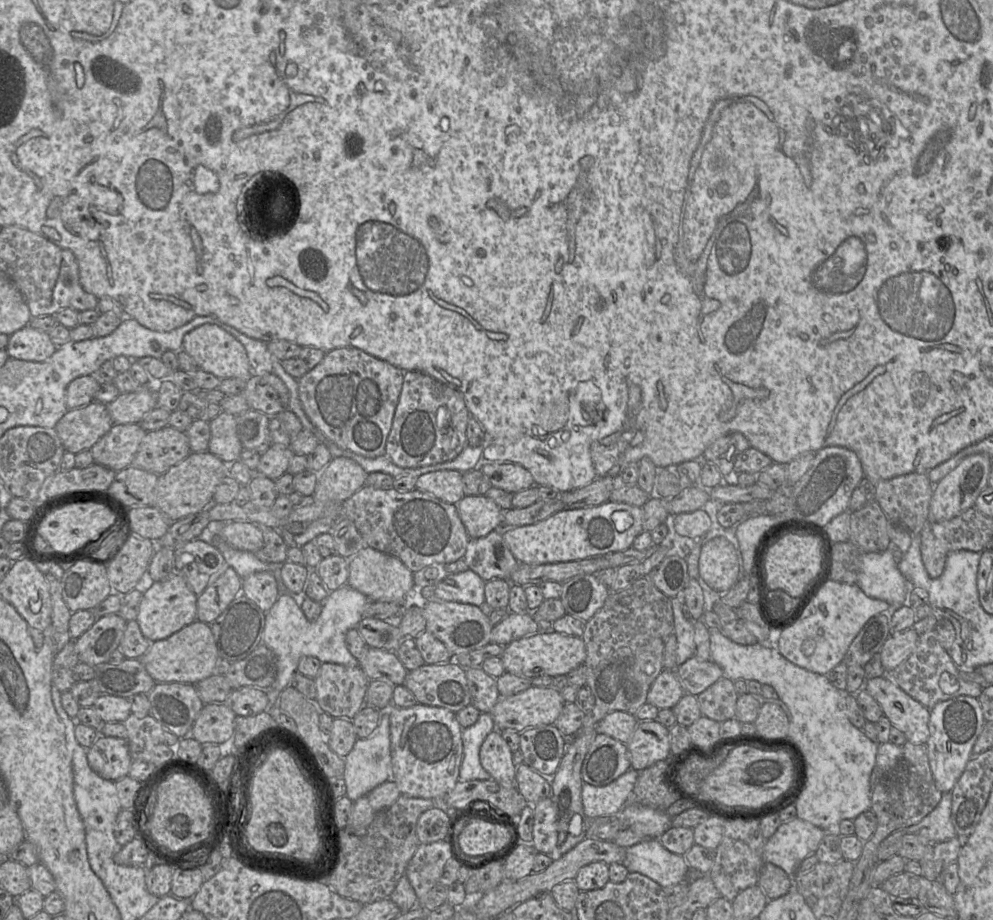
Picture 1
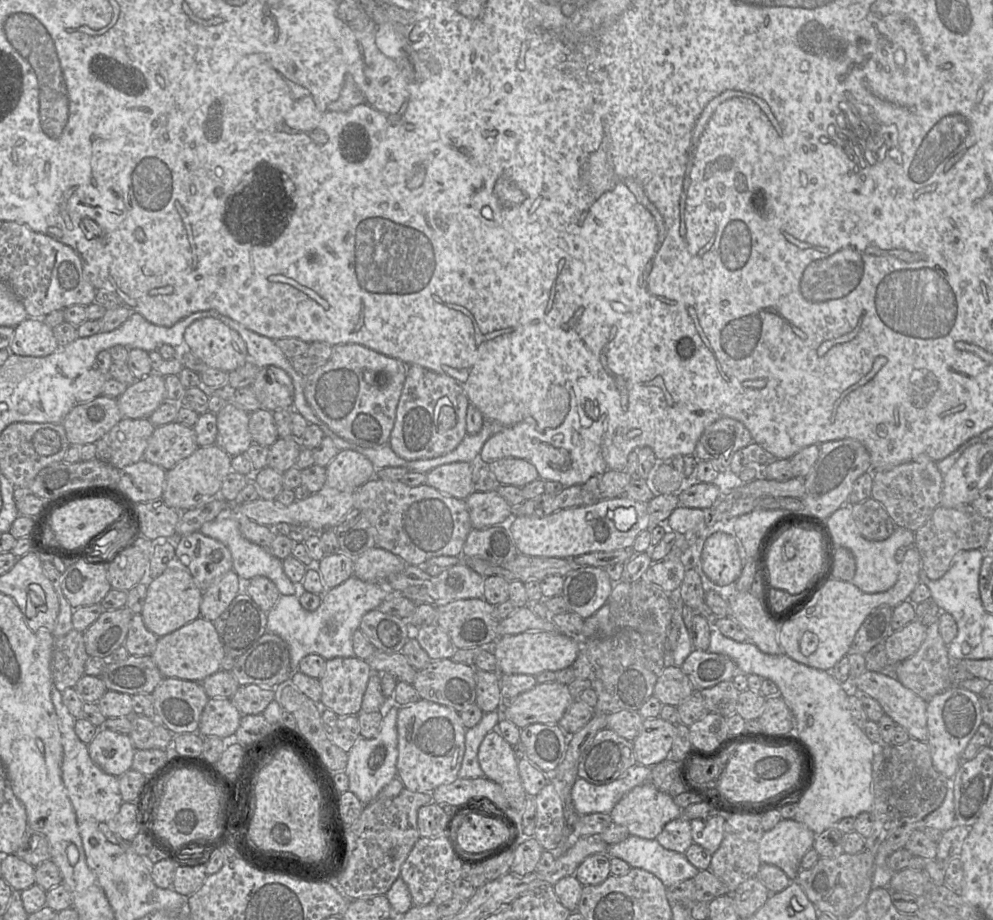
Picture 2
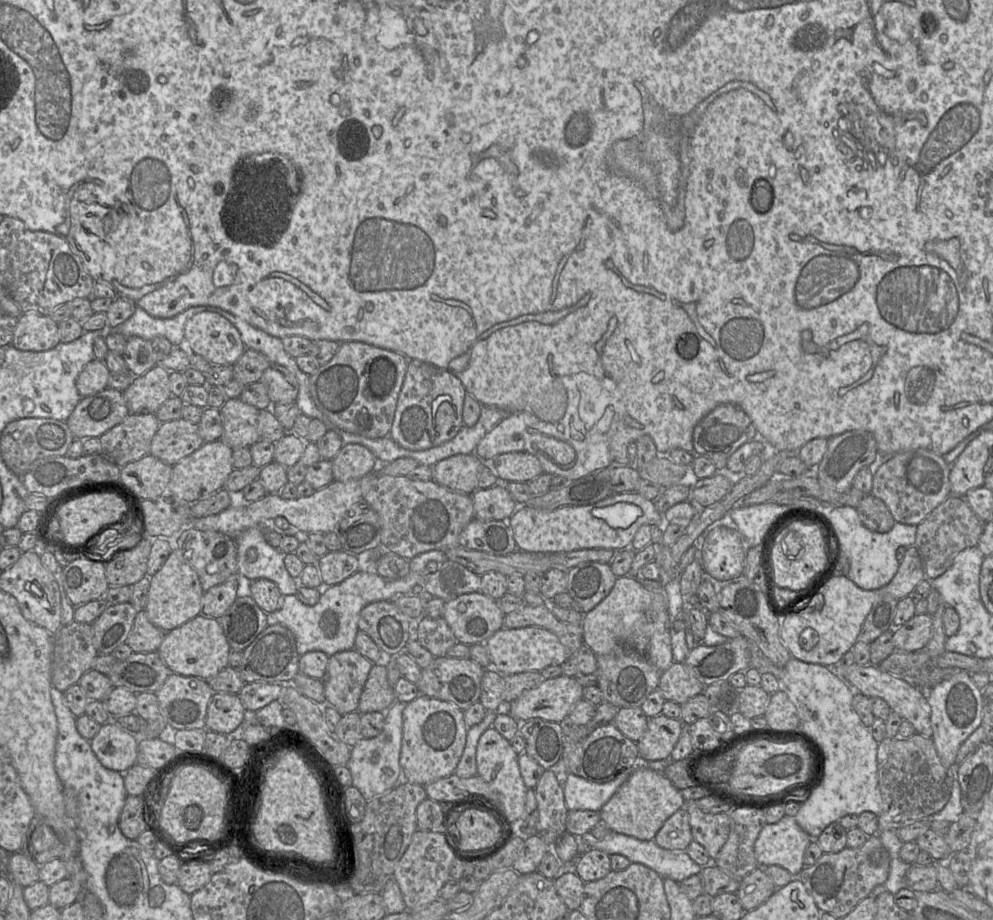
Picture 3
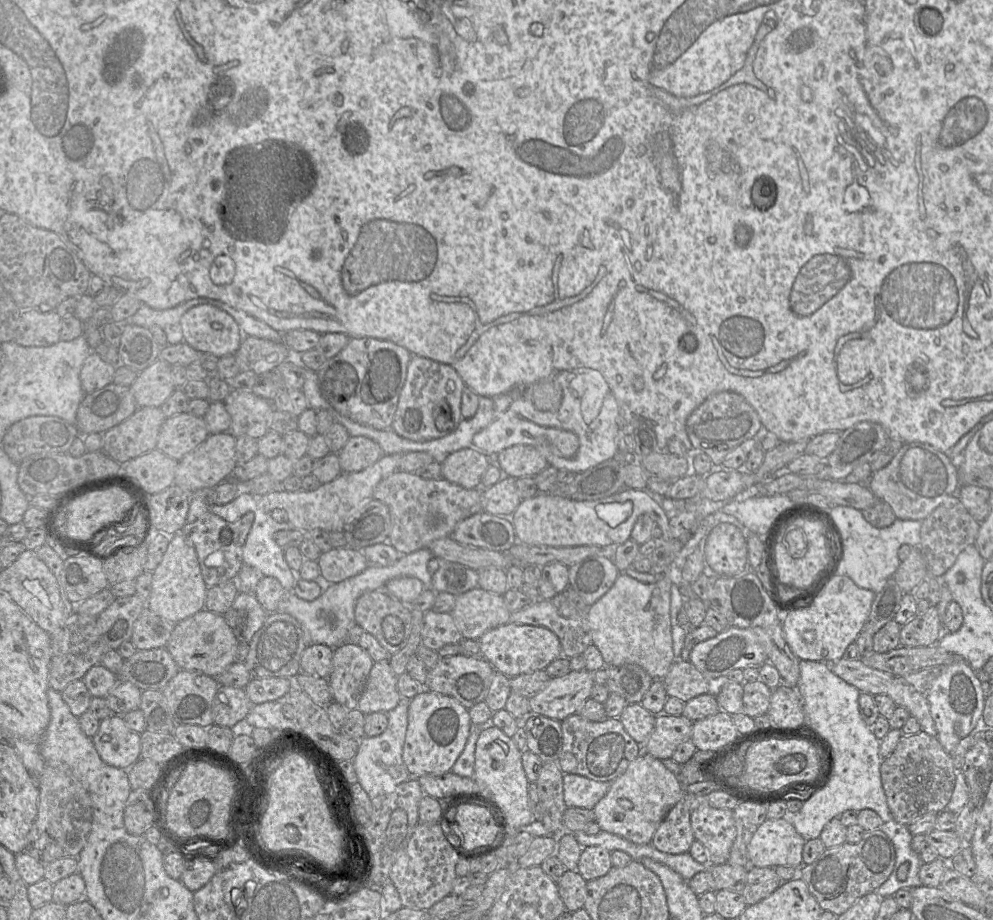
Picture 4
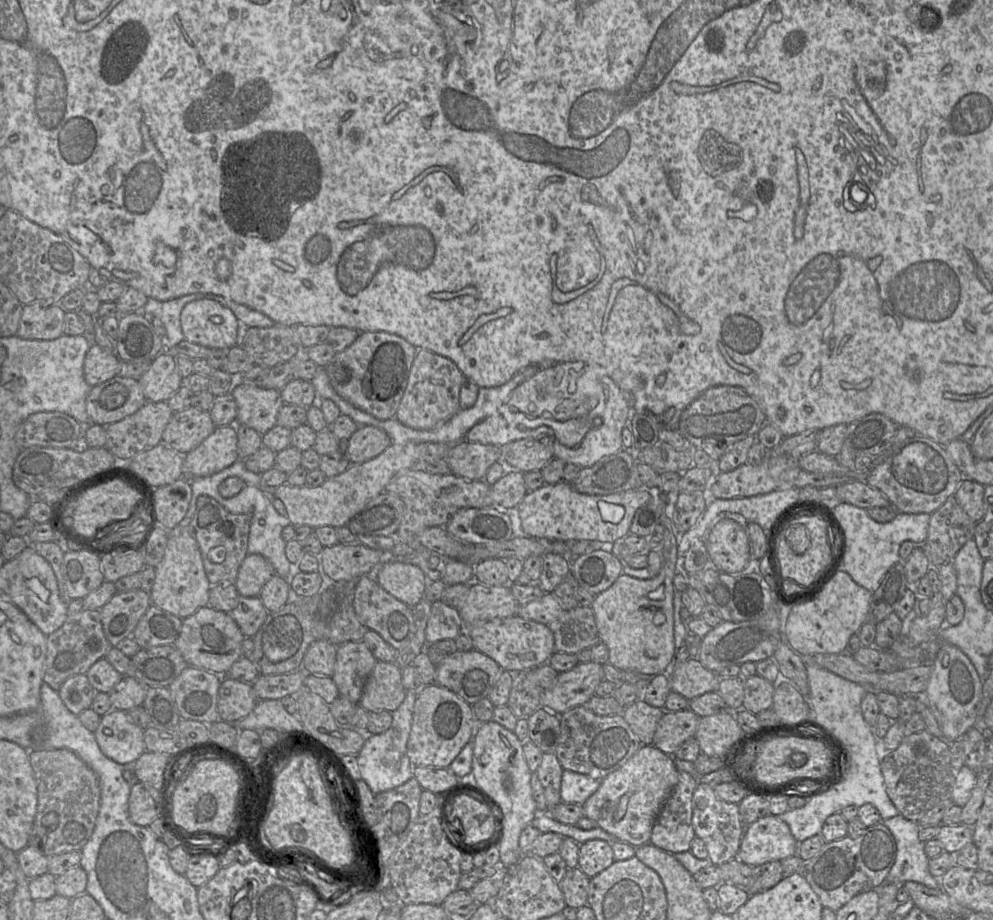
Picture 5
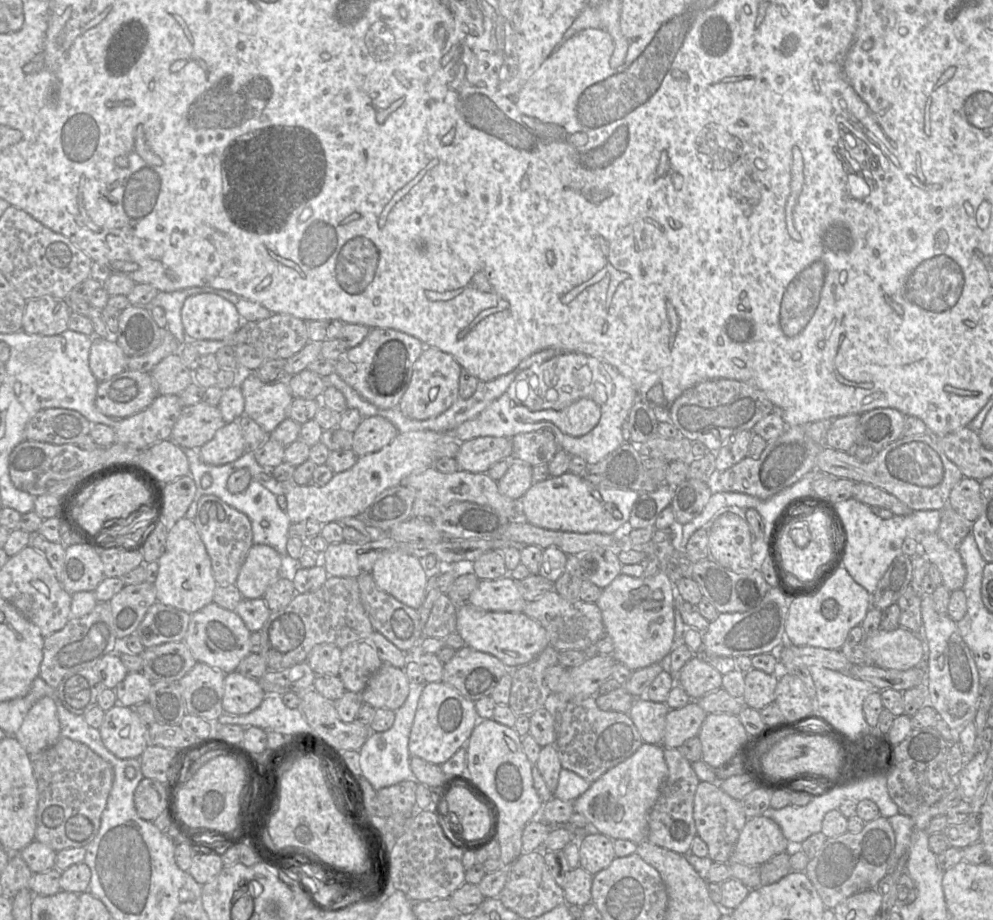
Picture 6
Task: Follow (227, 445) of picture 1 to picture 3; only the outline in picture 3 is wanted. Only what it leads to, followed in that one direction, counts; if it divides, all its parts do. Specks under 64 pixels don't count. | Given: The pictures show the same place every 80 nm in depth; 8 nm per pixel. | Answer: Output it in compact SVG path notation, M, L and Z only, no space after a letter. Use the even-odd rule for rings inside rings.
M230 398L220 408L223 426L222 440L232 449L250 447L260 440L258 417L261 410L243 402L240 398Z

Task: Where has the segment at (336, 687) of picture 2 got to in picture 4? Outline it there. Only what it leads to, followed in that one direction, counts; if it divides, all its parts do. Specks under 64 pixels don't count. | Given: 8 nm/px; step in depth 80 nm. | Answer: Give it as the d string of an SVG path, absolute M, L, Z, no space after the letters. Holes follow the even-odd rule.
M356 642L334 648L327 678L332 701L349 710L356 709L373 664L369 653Z

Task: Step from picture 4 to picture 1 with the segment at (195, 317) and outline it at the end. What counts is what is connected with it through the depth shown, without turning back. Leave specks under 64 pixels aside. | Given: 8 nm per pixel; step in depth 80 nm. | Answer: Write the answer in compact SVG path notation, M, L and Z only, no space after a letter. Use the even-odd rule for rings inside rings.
M203 324L188 332L183 338L182 350L194 359L200 370L213 374L221 380L239 378L248 381L252 376L244 346L215 324Z

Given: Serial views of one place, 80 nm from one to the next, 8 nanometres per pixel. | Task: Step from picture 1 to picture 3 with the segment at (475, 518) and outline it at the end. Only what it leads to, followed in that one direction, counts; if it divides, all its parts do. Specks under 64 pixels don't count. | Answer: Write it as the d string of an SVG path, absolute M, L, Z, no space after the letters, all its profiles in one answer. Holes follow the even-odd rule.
M501 482L490 488L478 488L471 497L474 518L479 520L502 520L510 517L519 506Z

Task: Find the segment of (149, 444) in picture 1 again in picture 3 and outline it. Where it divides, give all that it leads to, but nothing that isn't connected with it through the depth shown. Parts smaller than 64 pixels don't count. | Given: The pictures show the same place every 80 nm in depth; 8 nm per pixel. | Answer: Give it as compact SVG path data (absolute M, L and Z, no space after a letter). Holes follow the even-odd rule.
M180 417L160 424L151 441L150 454L173 466L203 443L198 424Z

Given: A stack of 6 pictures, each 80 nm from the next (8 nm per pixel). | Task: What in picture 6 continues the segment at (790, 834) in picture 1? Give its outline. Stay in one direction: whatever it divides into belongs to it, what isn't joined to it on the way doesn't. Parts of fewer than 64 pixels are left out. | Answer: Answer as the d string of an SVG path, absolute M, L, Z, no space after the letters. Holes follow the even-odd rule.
M756 816L747 819L729 862L761 866L773 856L790 851L791 847L775 821Z

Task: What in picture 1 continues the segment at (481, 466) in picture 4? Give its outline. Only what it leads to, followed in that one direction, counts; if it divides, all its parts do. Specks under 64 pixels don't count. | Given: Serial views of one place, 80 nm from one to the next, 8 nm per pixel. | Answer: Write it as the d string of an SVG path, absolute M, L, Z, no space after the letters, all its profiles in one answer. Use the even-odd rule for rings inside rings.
M437 470L419 476L415 488L429 492L440 500L456 504L464 495L463 473L457 470Z

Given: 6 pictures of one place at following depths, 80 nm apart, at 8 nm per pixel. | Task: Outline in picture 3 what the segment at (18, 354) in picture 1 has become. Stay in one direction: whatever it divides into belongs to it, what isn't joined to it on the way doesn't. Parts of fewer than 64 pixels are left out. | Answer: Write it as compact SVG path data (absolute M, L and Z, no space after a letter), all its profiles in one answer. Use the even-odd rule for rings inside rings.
M27 311L18 318L11 344L22 351L45 351L60 342L58 323L50 315Z

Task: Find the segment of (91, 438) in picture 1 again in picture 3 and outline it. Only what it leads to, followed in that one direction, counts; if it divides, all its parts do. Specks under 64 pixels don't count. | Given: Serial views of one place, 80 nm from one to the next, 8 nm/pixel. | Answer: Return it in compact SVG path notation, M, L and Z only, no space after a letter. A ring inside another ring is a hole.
M106 387L94 395L82 397L65 422L75 439L84 440L90 437L100 437L122 422L128 414L129 410L123 392Z

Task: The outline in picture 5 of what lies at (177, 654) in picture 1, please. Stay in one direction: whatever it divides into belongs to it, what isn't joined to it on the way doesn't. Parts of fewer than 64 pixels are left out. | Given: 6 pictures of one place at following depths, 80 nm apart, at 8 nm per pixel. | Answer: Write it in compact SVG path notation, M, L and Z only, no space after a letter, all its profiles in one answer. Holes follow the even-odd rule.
M205 606L183 619L180 634L173 645L188 666L226 676L231 666L242 657L242 642L245 638L230 613Z

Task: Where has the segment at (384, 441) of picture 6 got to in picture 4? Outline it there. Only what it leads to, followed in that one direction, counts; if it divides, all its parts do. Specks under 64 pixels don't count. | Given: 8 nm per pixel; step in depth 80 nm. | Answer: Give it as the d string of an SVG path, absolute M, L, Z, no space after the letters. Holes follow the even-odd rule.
M350 436L338 453L341 473L362 471L372 466L382 456L380 445L374 440L365 436Z

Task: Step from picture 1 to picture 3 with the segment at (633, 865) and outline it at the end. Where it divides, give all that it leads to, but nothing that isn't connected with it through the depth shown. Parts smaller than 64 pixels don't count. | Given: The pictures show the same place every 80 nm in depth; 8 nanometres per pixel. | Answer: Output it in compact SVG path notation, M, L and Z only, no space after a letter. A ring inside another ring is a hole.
M589 832L579 838L582 847L601 850L609 855L620 854L625 856L631 863L639 863L657 872L663 879L671 879L677 883L699 874L702 866L695 863L686 850L669 850L660 847L654 840L639 840L621 833L610 832L603 839L597 839Z

